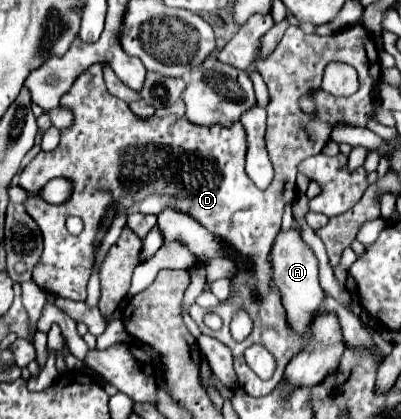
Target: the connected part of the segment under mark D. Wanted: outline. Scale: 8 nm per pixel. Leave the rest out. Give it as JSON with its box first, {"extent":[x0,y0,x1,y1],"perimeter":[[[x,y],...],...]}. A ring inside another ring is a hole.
{"extent":[18,24,382,398],"perimeter":[[[360,24],[348,26],[330,36],[318,36],[314,32],[304,34],[302,28],[290,26],[276,50],[256,64],[256,70],[262,74],[270,92],[268,126],[264,140],[270,162],[274,166],[274,180],[266,190],[258,190],[254,184],[250,184],[250,178],[246,176],[244,126],[240,126],[238,122],[234,122],[232,126],[198,126],[192,124],[186,116],[176,114],[164,118],[140,118],[130,112],[124,100],[112,96],[106,90],[100,64],[92,64],[86,72],[82,72],[60,100],[60,104],[72,108],[76,118],[72,128],[62,132],[58,148],[52,152],[38,152],[18,178],[18,186],[28,192],[24,208],[40,226],[44,236],[44,252],[32,272],[32,278],[44,292],[50,292],[54,296],[68,300],[86,300],[86,284],[94,268],[94,242],[98,236],[98,228],[102,226],[102,220],[110,212],[110,208],[114,208],[114,214],[126,216],[136,212],[158,216],[162,210],[174,208],[192,216],[208,232],[212,232],[226,246],[230,246],[238,256],[246,258],[252,268],[236,268],[230,274],[230,298],[214,308],[214,312],[224,320],[224,326],[218,332],[212,332],[206,330],[206,326],[202,324],[202,316],[192,318],[200,326],[202,334],[224,342],[232,350],[238,386],[254,398],[266,396],[270,394],[270,390],[276,388],[286,364],[296,356],[296,352],[304,348],[312,334],[312,326],[322,312],[316,310],[308,322],[308,328],[304,332],[296,332],[288,324],[282,294],[272,282],[272,270],[268,264],[268,254],[272,248],[272,240],[280,228],[284,204],[294,202],[296,198],[296,166],[304,158],[318,154],[332,140],[332,130],[336,126],[368,126],[378,110],[376,86],[380,82],[382,66],[378,60],[376,42]],[[330,62],[344,62],[356,68],[360,90],[354,96],[336,98],[320,88],[324,68]],[[304,96],[312,96],[316,104],[314,114],[302,112],[300,100]],[[58,176],[68,178],[74,184],[74,192],[68,202],[50,206],[44,198],[40,198],[40,190],[44,184]],[[68,216],[82,218],[84,230],[80,236],[72,236],[66,230]],[[238,308],[246,308],[246,312],[254,320],[254,330],[246,338],[246,342],[232,340],[228,332],[230,318]],[[254,342],[264,344],[278,364],[274,376],[266,382],[256,378],[256,374],[244,362],[244,350]]]}

